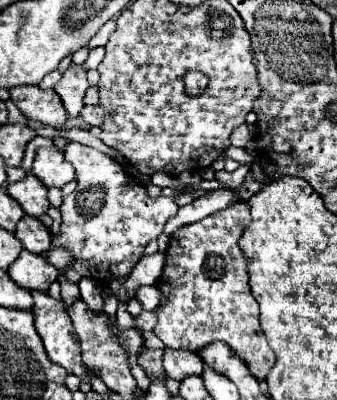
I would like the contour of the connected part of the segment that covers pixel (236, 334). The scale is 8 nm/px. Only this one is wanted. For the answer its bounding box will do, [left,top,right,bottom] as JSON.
[153,200,275,380]

